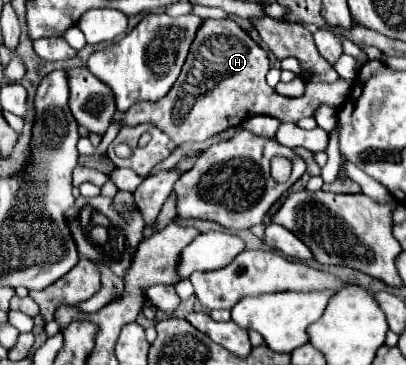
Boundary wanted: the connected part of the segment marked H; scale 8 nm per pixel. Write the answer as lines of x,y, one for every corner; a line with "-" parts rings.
205,19
199,29
171,91
157,103
139,101
127,113
117,113
115,119
121,119
123,125
155,123
177,145
187,141
203,143
229,127
241,125
249,115
271,115
283,123
297,123
303,117
311,117
321,103
337,107
351,93
353,83
339,79
335,83
307,83
305,95
297,99
283,97
265,81
269,71
267,53
233,19

